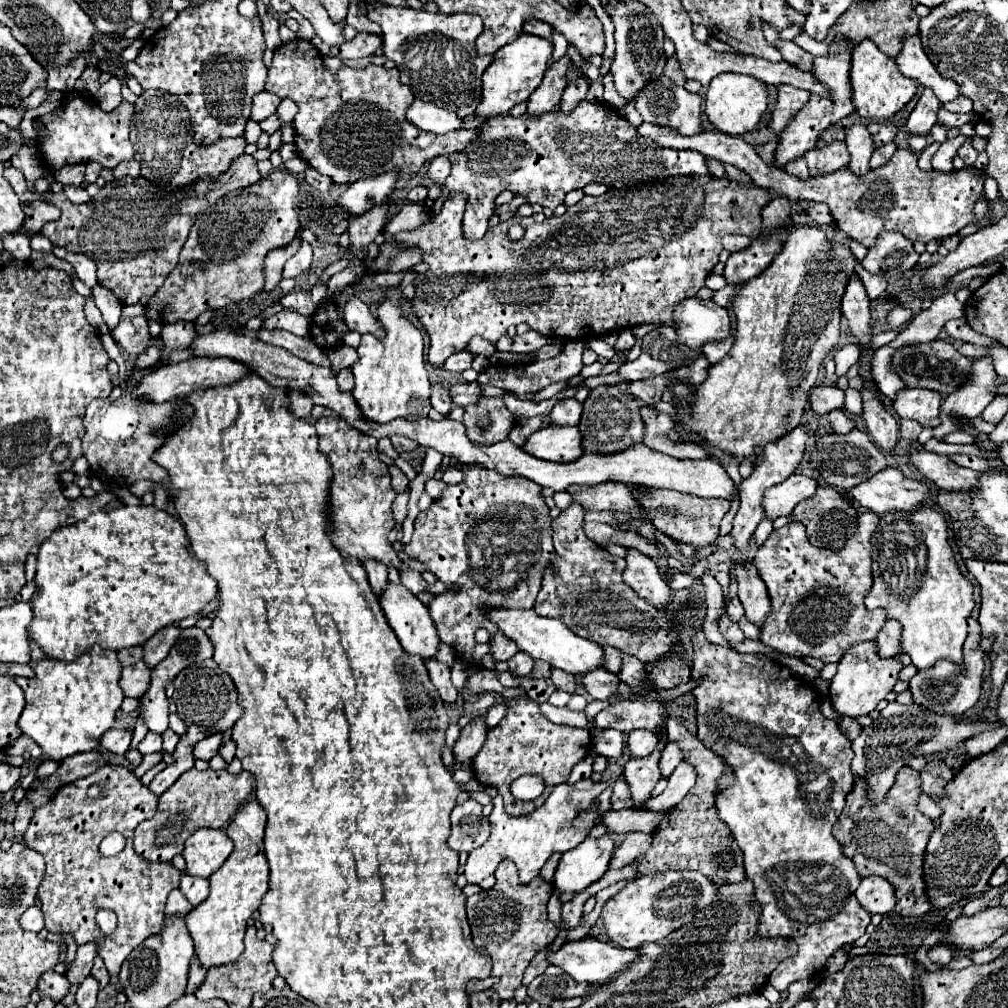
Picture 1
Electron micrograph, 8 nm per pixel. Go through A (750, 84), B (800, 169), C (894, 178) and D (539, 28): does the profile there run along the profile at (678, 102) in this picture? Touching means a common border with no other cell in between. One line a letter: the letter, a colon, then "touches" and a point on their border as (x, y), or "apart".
A: touches (703, 113)
B: apart
C: touches (674, 129)
D: apart

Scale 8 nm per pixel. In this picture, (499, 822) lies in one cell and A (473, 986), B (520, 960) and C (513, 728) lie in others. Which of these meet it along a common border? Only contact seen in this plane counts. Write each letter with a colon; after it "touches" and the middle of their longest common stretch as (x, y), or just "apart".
A: apart
B: touches (516, 871)
C: touches (516, 815)

